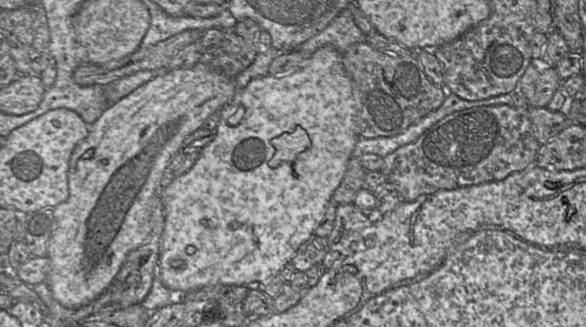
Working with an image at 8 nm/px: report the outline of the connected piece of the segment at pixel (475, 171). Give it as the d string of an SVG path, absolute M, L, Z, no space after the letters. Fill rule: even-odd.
M508 105L477 106L456 111L422 133L417 140L399 147L383 159L381 173L402 197L413 202L421 195L439 190L453 190L491 181L501 181L523 171L535 163L540 143L533 133L533 125L525 108Z

